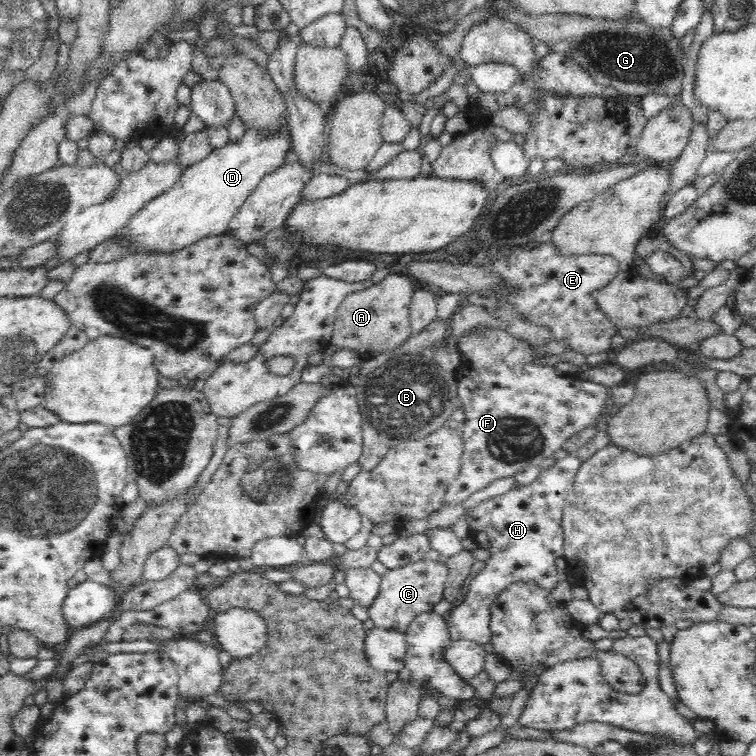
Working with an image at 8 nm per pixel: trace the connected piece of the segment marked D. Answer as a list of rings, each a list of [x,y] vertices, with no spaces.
[[[288,124],[282,125],[284,128],[280,126],[278,132],[260,132],[248,128],[236,142],[213,149],[204,160],[186,168],[172,188],[143,204],[117,232],[124,242],[131,244],[129,252],[176,252],[197,240],[202,240],[205,236],[218,236],[229,230],[233,216],[264,176],[285,163],[285,154],[291,150],[291,139]]]

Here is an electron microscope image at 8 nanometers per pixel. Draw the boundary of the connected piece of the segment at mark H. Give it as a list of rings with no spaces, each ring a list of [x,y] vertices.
[[[568,453],[563,459],[558,459],[554,466],[540,471],[530,484],[516,485],[500,496],[484,500],[476,508],[468,508],[464,515],[468,519],[469,536],[479,547],[490,551],[491,557],[485,560],[484,568],[476,573],[469,581],[469,590],[463,602],[450,610],[450,618],[445,620],[450,631],[451,639],[468,639],[484,645],[491,642],[490,615],[493,600],[516,581],[534,581],[540,587],[551,591],[560,581],[566,579],[567,572],[560,573],[556,567],[556,558],[564,554],[564,535],[561,520],[563,508],[568,493],[572,490],[573,482],[583,462],[575,453]]]

